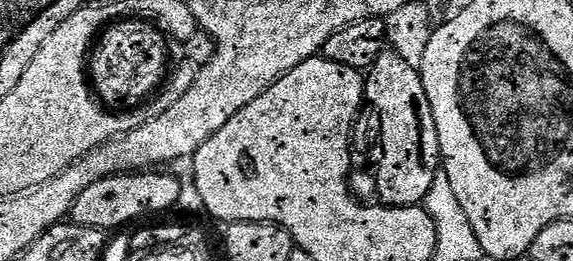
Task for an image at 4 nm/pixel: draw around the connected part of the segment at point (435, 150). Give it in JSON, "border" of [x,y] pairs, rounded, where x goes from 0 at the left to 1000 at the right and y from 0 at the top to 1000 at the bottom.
{"border":[[[688,188],[651,215],[646,287],[635,303],[635,395],[653,421],[660,467],[660,732],[681,785],[716,785],[742,766],[768,651],[768,556],[761,464],[740,356],[736,276]]]}

